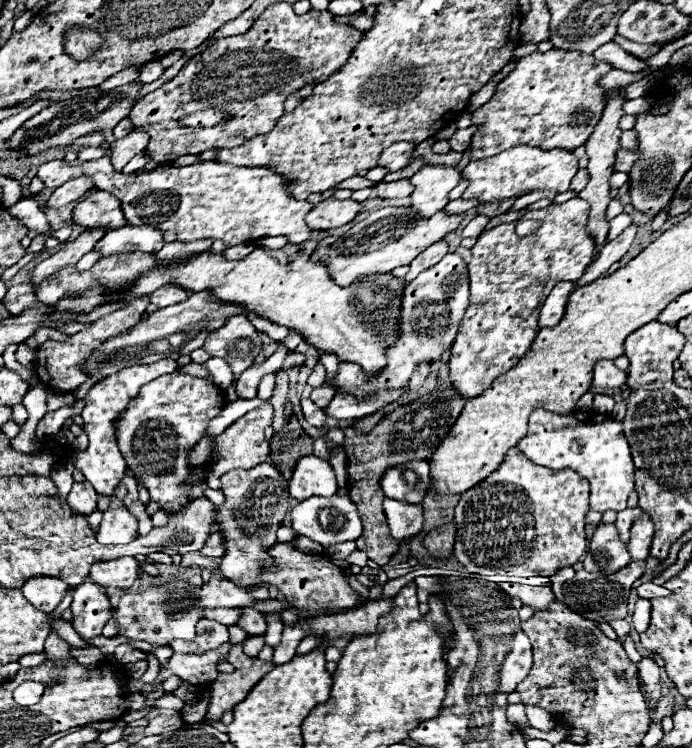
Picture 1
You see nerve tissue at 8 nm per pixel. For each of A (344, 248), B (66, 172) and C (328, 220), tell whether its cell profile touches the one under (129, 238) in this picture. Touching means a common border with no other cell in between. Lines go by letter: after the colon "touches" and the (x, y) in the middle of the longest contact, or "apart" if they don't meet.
A: apart
B: touches (145, 224)
C: apart

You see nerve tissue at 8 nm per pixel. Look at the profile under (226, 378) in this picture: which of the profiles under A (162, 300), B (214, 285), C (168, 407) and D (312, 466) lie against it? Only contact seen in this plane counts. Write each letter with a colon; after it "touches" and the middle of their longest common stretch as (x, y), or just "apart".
A: apart
B: apart
C: touches (216, 385)
D: apart

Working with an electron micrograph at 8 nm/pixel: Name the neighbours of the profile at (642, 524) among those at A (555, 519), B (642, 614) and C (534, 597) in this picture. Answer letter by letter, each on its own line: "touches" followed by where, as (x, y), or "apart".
A: apart
B: apart
C: apart

